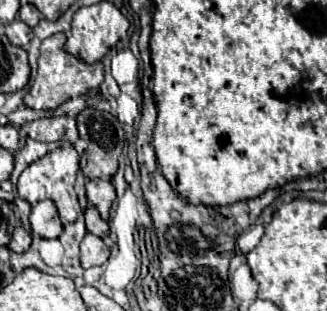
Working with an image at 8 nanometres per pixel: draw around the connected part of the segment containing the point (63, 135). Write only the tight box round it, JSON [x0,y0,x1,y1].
[22,117,78,143]

